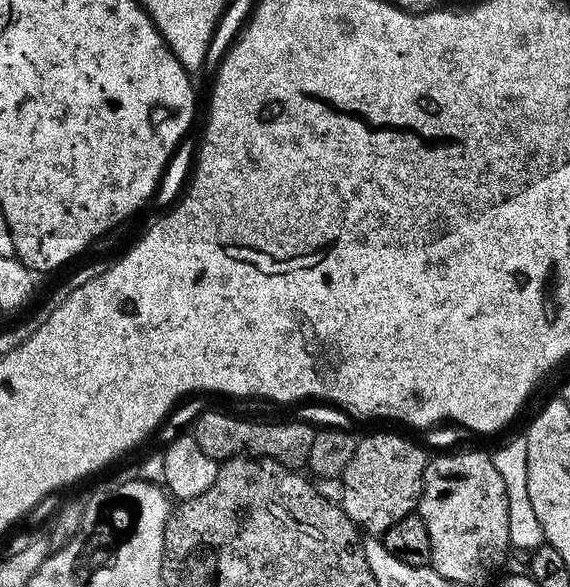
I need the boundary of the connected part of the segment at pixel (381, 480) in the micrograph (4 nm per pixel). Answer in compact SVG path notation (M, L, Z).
M372 432L369 436L361 435L356 442L354 458L350 458L350 466L346 466L342 477L343 497L339 505L356 525L357 529L368 531L368 534L383 534L394 526L394 522L402 522L402 518L413 515L420 507L420 495L424 493L424 471L430 459L420 444L399 436L396 432Z

